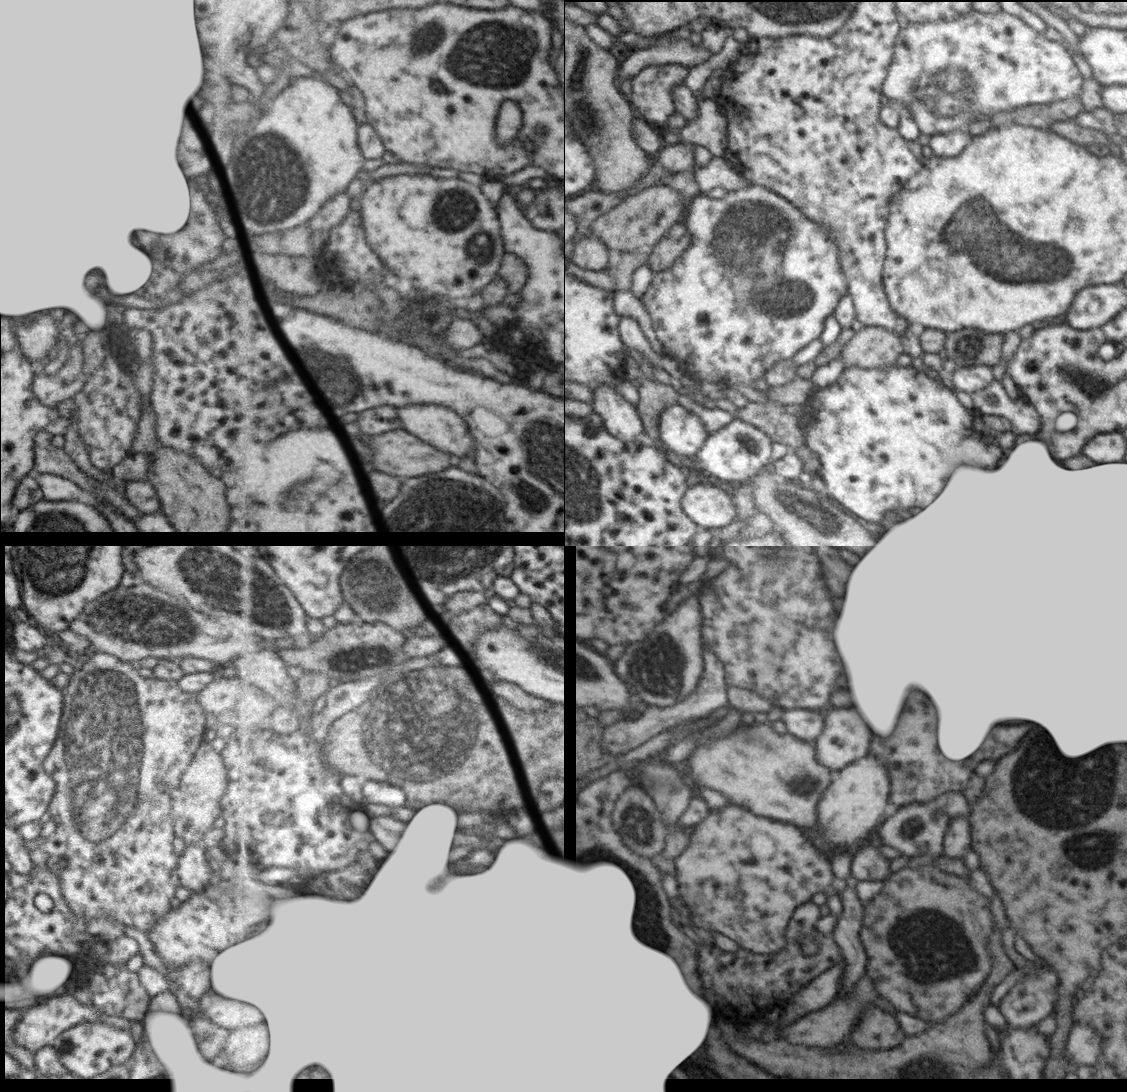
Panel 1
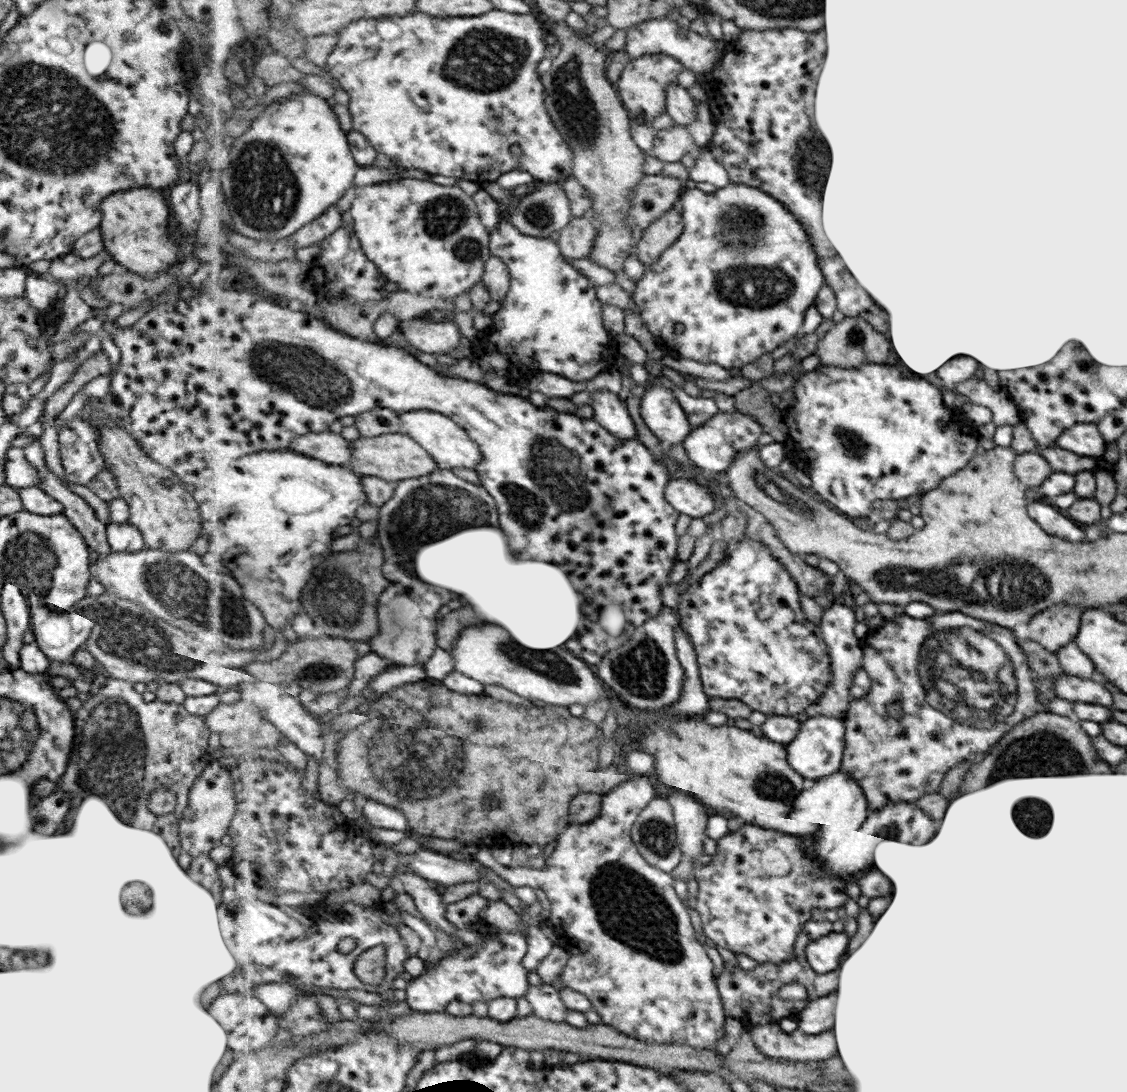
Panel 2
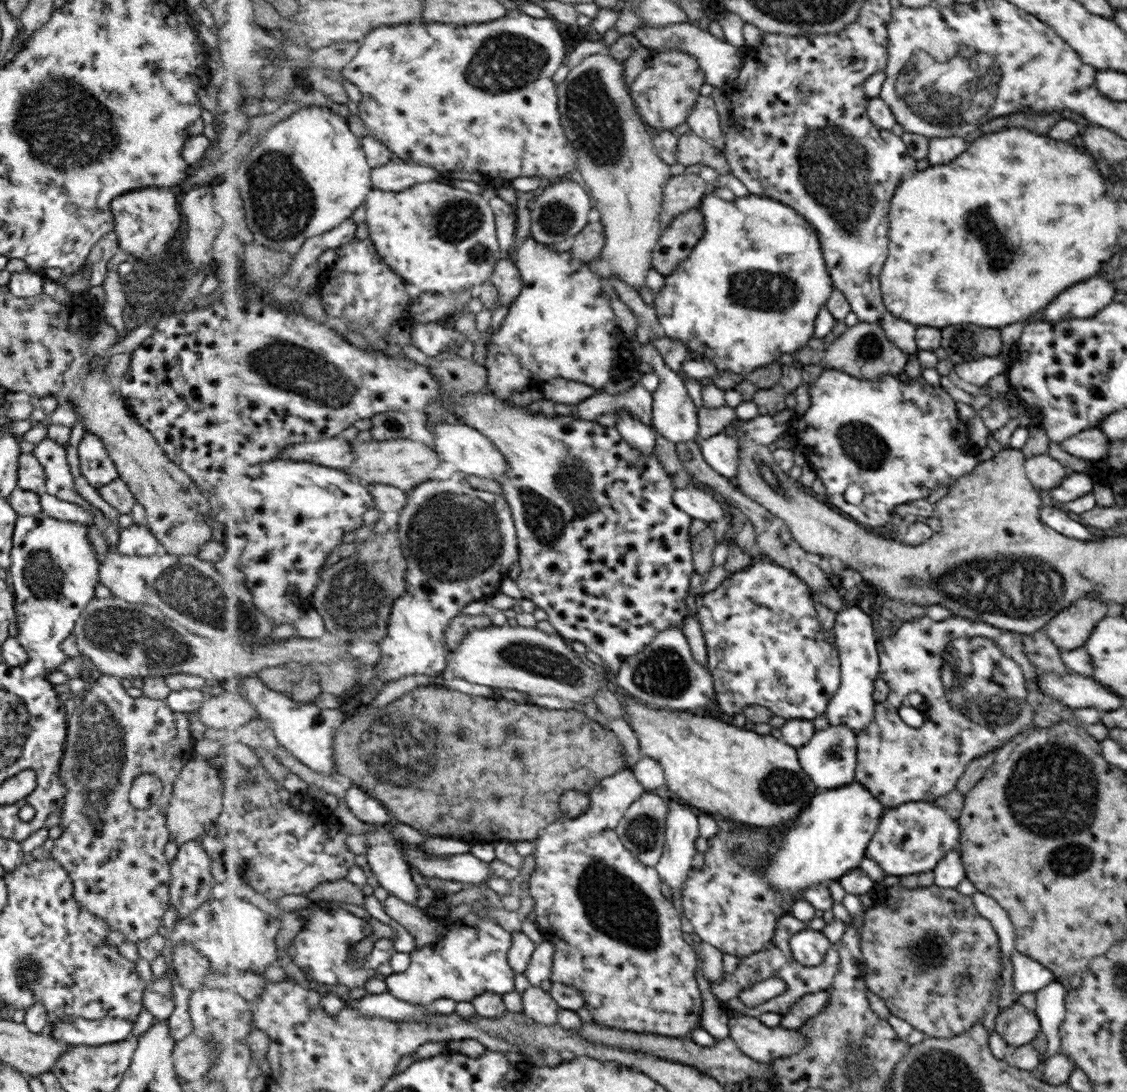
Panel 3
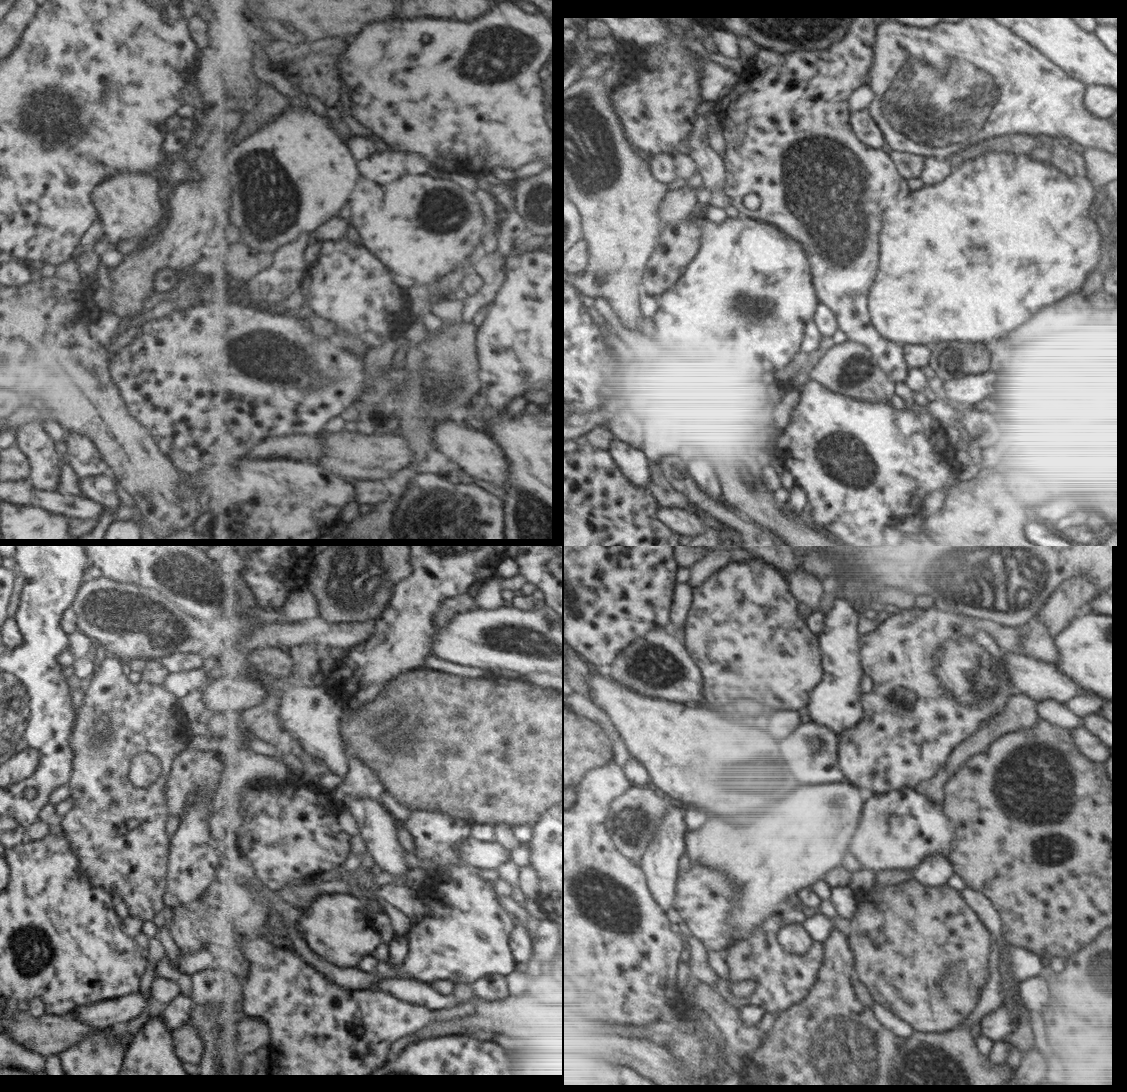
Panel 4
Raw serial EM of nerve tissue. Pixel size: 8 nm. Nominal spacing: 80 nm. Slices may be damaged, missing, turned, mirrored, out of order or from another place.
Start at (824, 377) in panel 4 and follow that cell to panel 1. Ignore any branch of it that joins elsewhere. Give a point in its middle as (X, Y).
(873, 347)

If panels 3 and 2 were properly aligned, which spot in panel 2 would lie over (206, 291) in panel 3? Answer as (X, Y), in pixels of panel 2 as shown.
(190, 286)

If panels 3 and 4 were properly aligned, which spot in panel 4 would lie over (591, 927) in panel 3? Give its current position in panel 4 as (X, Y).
(575, 919)

